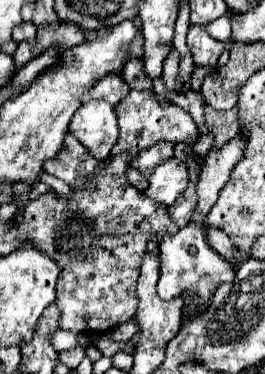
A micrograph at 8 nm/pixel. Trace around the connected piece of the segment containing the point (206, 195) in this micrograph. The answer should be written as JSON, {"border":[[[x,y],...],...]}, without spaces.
{"border":[[[238,133],[234,139],[230,139],[222,147],[212,147],[208,151],[208,163],[204,165],[204,175],[200,175],[200,183],[196,187],[198,207],[192,215],[196,223],[204,223],[208,209],[218,199],[218,191],[226,185],[234,165],[242,159],[244,147],[246,147],[246,137],[244,133]]]}

